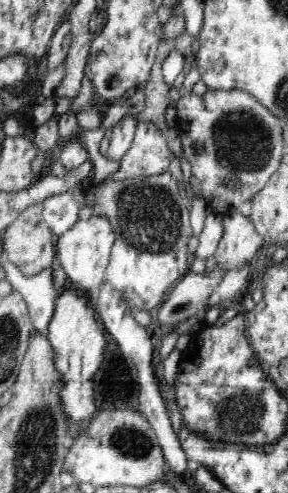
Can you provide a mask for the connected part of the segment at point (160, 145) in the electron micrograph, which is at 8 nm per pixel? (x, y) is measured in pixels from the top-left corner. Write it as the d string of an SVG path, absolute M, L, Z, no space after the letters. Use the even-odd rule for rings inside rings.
M143 120L136 126L133 142L129 150L122 156L120 167L115 174L110 174L105 181L109 179L129 179L140 176L155 176L160 175L169 170L169 162L171 162L171 150L167 147L167 140L164 132L159 130L153 124L152 120Z

